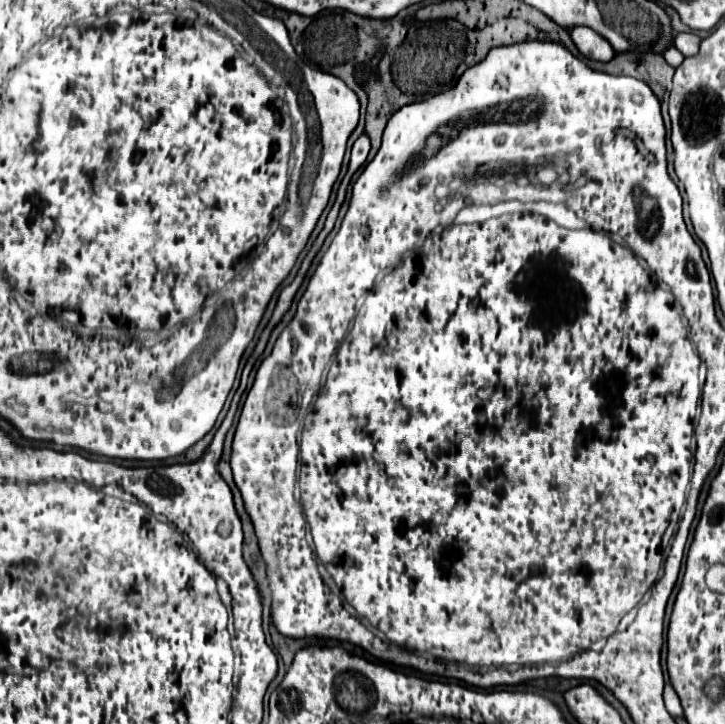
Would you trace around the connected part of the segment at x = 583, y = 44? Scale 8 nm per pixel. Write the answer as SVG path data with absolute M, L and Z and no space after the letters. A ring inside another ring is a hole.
M572 27L570 37L576 43L578 51L586 57L592 57L598 61L610 61L614 57L612 45L590 27Z

